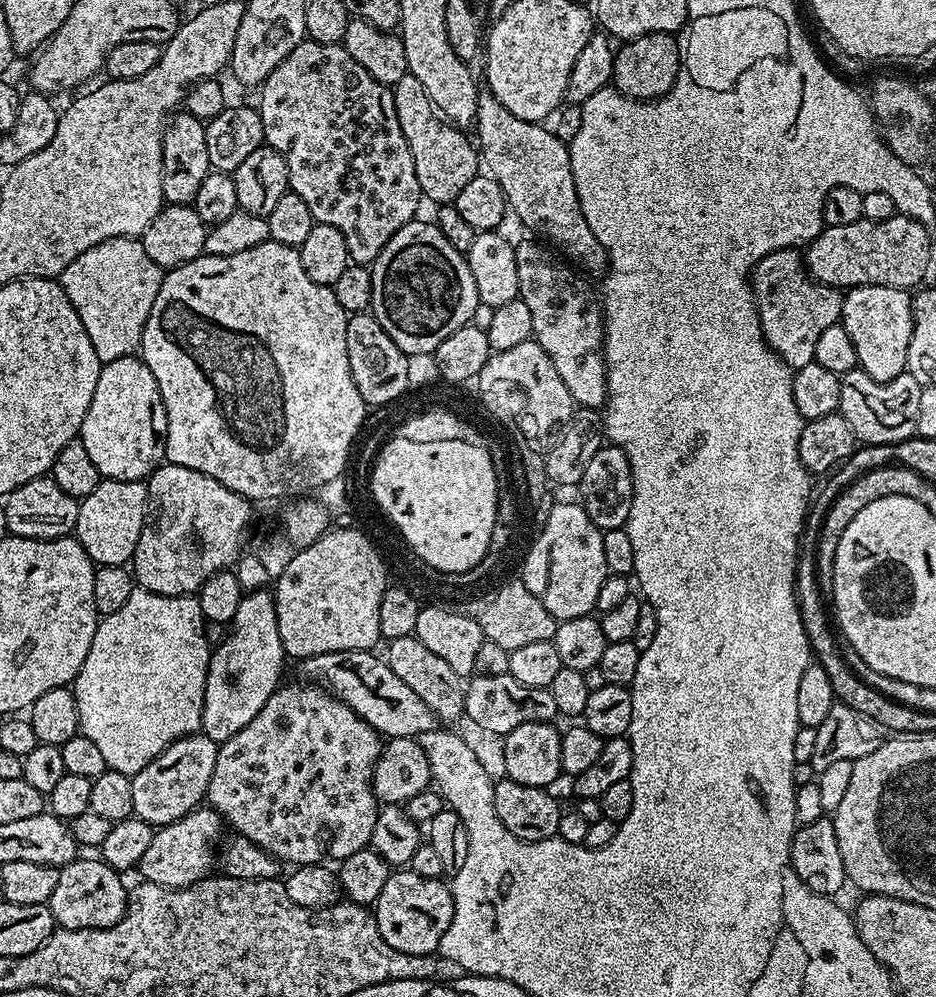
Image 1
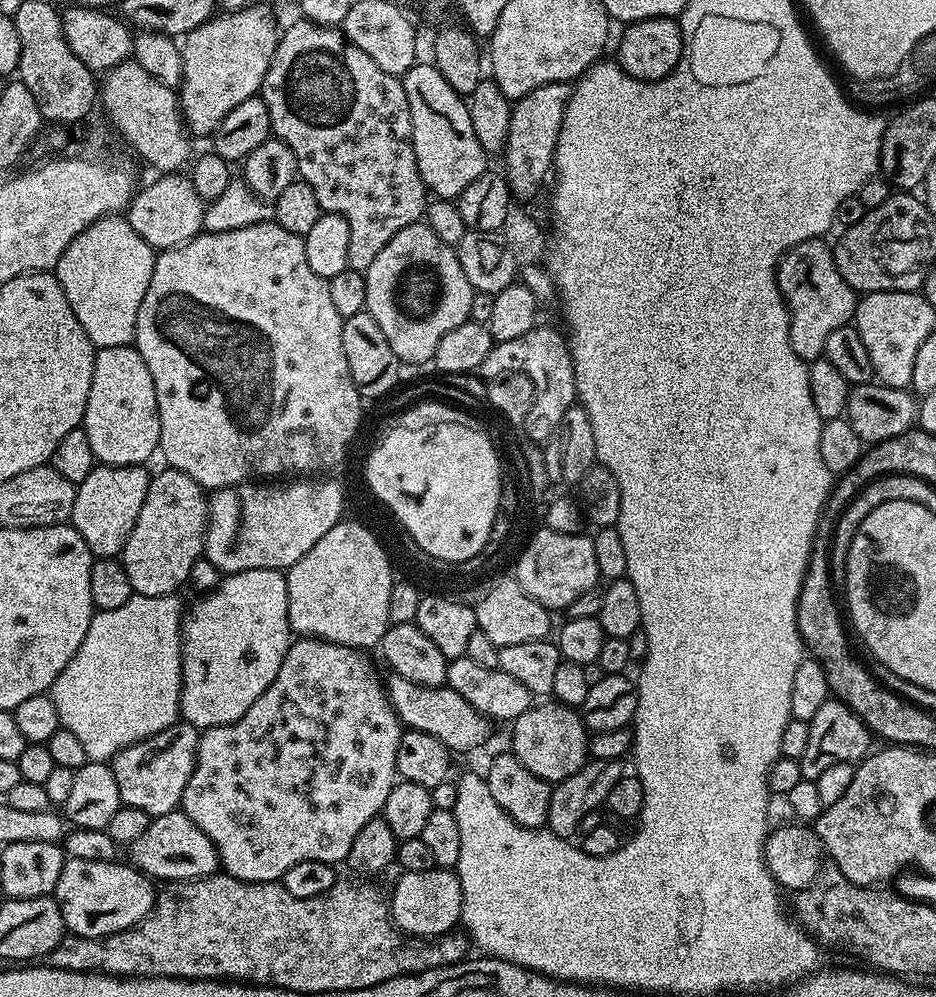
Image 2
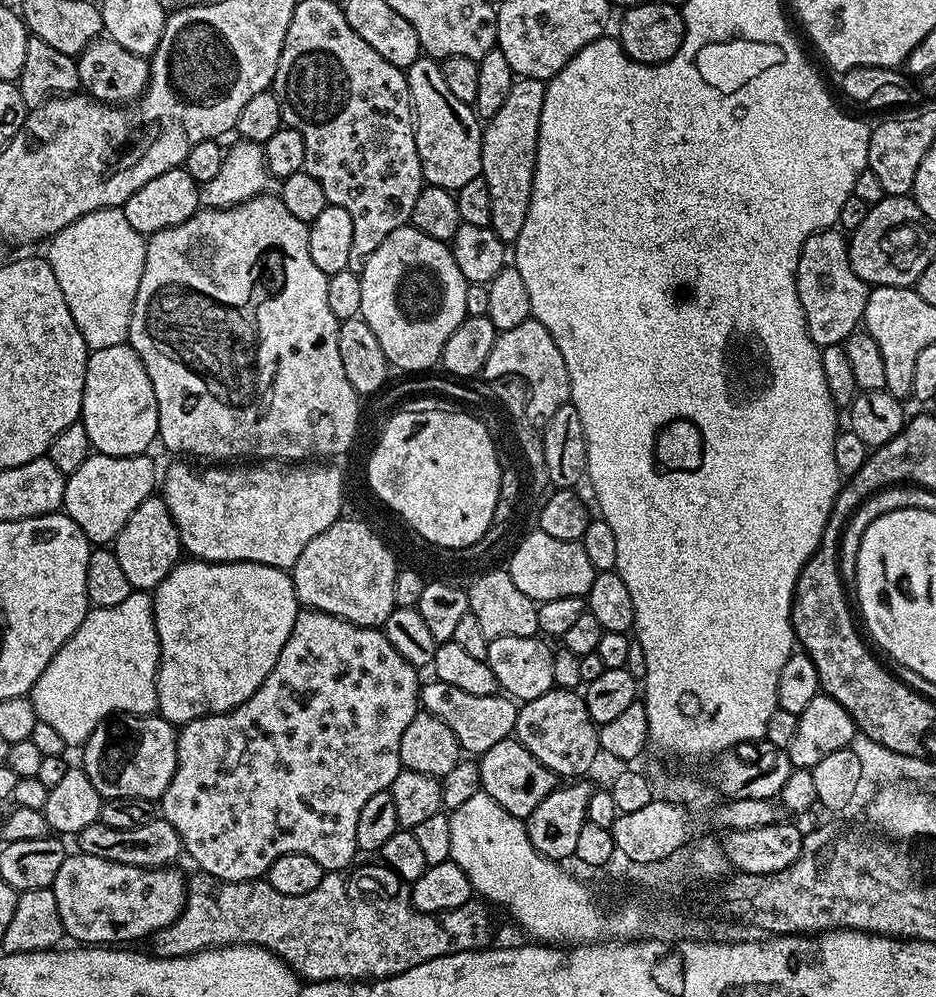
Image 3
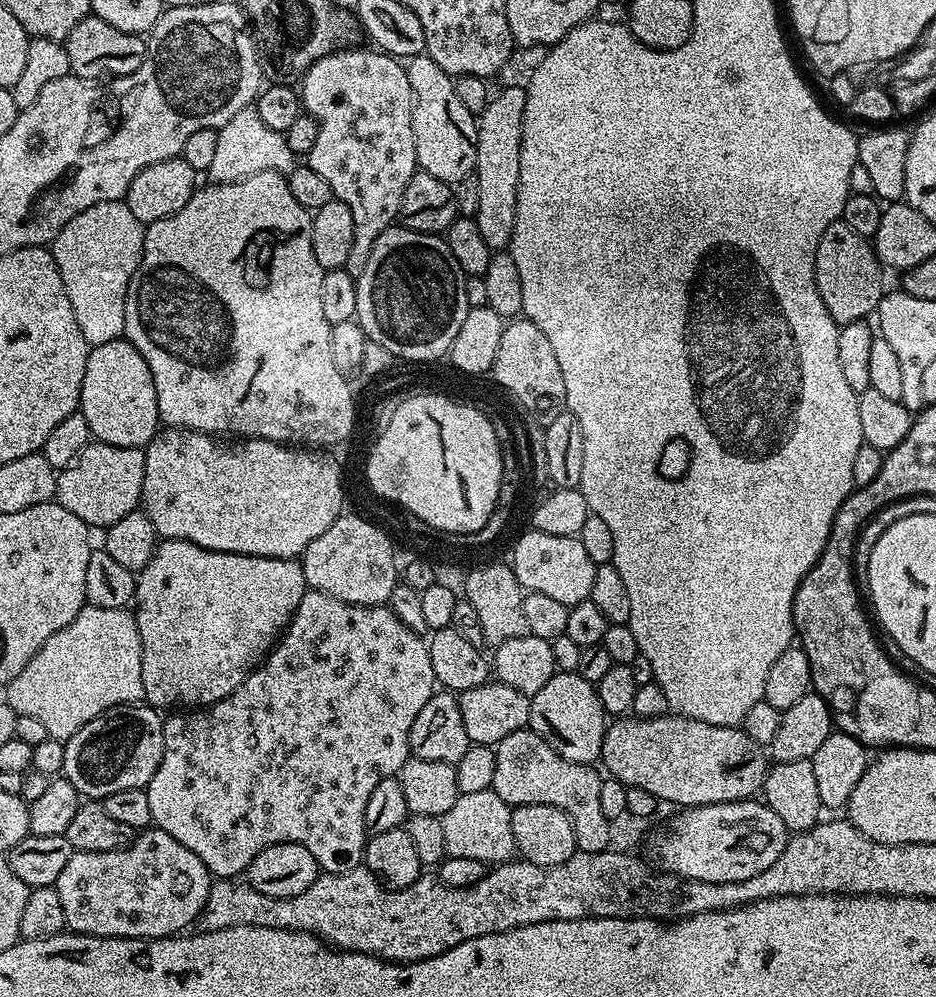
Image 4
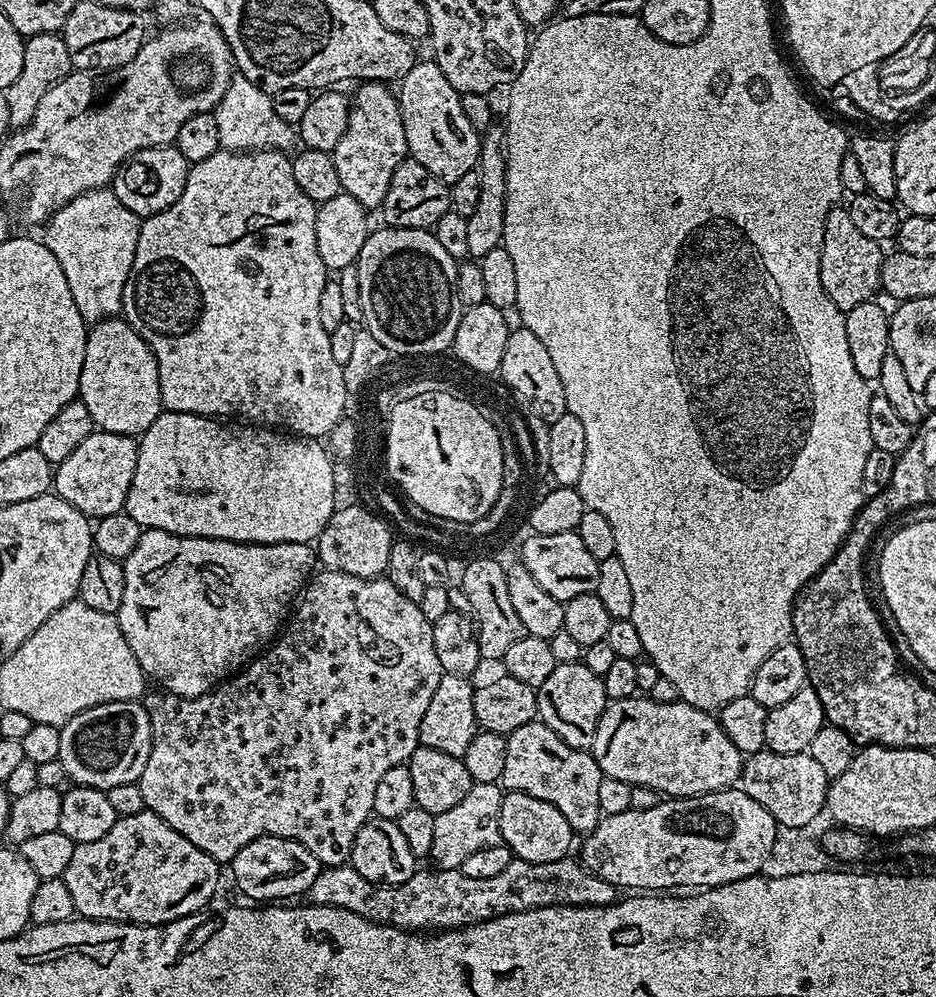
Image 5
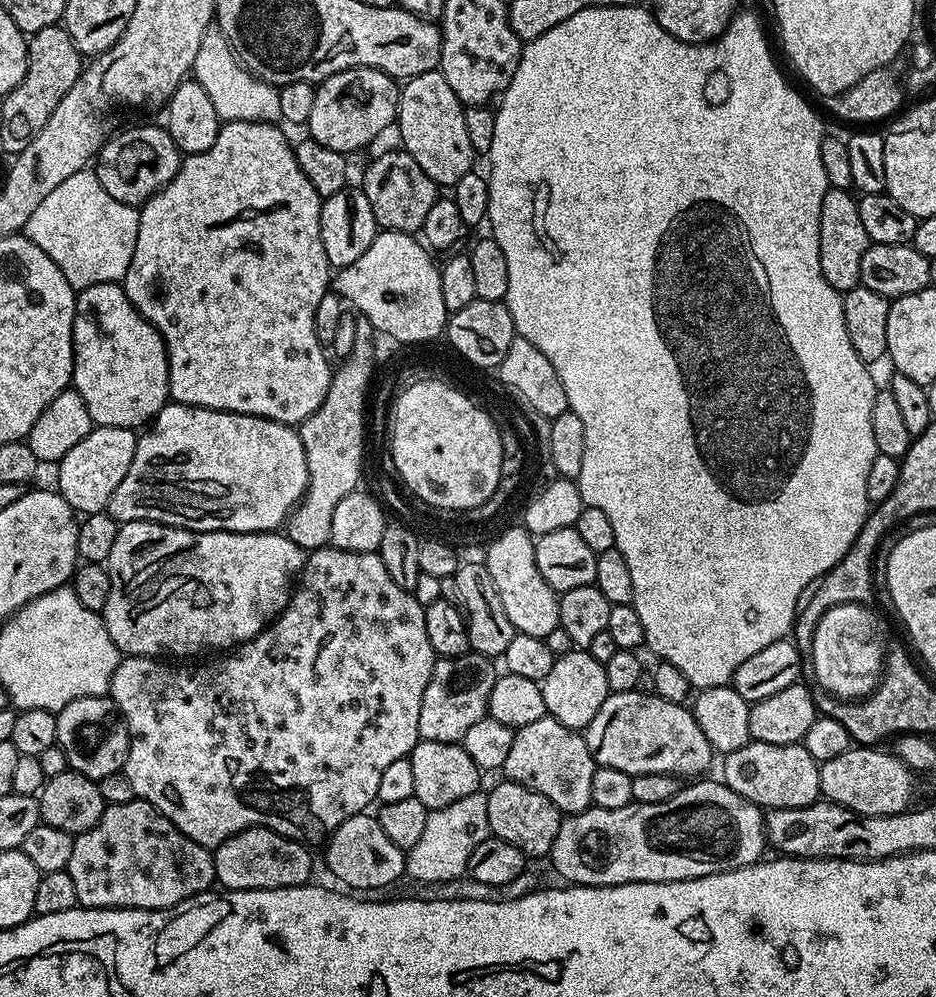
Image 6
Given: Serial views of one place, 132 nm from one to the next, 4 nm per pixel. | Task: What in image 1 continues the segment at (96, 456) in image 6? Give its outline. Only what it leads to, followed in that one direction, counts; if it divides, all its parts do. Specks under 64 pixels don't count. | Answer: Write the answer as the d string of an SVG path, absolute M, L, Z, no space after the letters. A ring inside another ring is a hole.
M101 479L90 494L80 500L74 539L96 566L121 566L131 561L149 511L148 485L144 480Z

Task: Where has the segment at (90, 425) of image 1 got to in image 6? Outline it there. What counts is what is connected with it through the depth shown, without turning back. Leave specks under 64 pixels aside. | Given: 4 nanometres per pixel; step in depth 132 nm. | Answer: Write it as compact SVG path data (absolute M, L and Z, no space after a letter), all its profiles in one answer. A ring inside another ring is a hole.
M119 283L99 284L89 288L79 289L76 298L76 313L74 314L74 326L72 327L72 345L74 346L74 370L72 371L72 384L77 394L86 402L86 410L90 410L90 418L93 425L102 428L130 428L139 429L139 424L147 425L155 420L156 415L163 410L164 405L169 403L168 395L168 351L164 345L164 339L160 332L130 302L130 298L125 294L123 287Z

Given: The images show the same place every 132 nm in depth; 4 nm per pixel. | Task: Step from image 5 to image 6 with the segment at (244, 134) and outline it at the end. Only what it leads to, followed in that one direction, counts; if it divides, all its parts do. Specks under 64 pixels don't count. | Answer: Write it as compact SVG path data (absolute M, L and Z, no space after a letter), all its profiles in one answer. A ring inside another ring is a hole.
M210 30L202 38L202 46L198 46L198 58L194 58L191 75L202 86L202 90L206 90L210 102L214 102L214 110L221 121L245 120L270 124L280 120L280 88L252 75L237 60L220 31Z

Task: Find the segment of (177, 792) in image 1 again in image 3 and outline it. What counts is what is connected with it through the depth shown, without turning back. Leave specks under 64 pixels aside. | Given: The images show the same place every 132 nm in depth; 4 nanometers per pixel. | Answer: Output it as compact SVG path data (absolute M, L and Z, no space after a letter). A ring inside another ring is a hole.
M159 714L117 715L104 720L82 746L84 772L104 800L146 798L159 801L176 769L177 729Z

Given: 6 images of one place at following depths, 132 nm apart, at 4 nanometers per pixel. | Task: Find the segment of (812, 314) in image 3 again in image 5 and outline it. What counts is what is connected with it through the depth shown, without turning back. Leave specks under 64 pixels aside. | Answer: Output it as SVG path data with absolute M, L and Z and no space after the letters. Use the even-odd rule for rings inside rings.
M837 206L826 214L824 237L820 251L820 277L822 290L838 306L843 313L854 310L854 306L862 306L862 302L873 299L881 291L880 267L885 253L880 252L881 245L877 241L865 238L854 227L847 207Z

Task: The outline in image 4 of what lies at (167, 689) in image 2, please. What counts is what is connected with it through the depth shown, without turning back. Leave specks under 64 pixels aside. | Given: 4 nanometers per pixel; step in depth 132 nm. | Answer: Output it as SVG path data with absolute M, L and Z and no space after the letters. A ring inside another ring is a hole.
M88 604L62 630L55 632L26 662L22 674L6 686L6 702L17 716L35 718L46 725L49 737L66 741L86 722L98 718L108 708L119 704L135 704L144 700L142 686L142 638L138 634L136 617L128 608L99 608Z

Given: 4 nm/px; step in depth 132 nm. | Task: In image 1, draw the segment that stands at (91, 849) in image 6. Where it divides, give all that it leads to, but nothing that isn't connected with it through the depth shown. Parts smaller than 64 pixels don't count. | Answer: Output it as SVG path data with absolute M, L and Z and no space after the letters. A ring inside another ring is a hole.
M77 858L63 865L58 871L58 886L54 886L54 894L48 900L48 907L52 909L57 925L62 928L109 928L114 926L124 917L124 911L128 909L129 889L124 888L125 877L111 868L99 858L83 860Z

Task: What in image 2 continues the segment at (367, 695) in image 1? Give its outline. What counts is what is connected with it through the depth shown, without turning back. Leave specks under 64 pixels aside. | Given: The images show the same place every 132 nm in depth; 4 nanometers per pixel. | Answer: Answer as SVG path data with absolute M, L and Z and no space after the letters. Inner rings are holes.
M395 674L389 677L389 680L388 677L386 680L388 700L405 729L422 734L434 734L434 738L438 738L438 742L445 744L448 751L453 754L468 752L471 748L483 749L488 737L494 731L493 721L478 710L474 710L474 706L470 706L470 702L466 702L462 694L447 686L427 688Z

